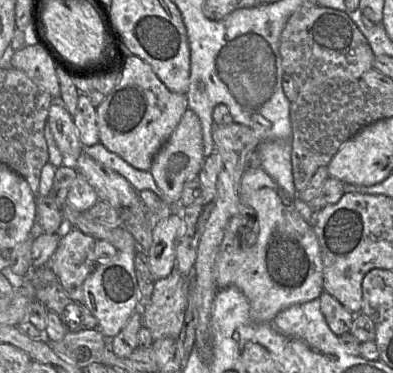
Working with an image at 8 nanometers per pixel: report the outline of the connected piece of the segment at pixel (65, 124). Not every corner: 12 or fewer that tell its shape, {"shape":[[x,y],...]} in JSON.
{"shape":[[52,103],[47,124],[64,155],[75,167],[84,153],[73,117]]}

